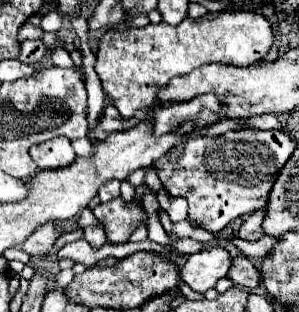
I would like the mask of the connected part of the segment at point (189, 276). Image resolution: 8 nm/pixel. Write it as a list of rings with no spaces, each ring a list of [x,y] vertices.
[[[212,247],[208,251],[200,251],[188,257],[186,265],[180,269],[180,277],[186,285],[190,285],[196,293],[206,293],[216,287],[216,281],[228,275],[234,257],[222,249]]]

